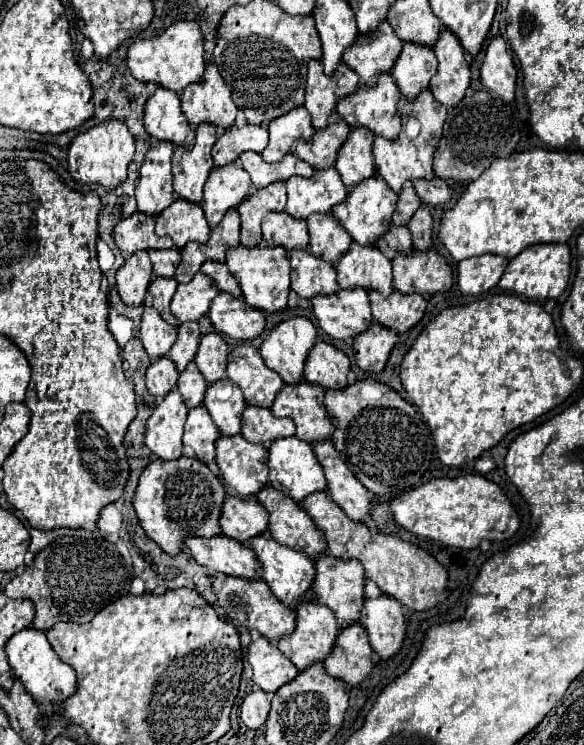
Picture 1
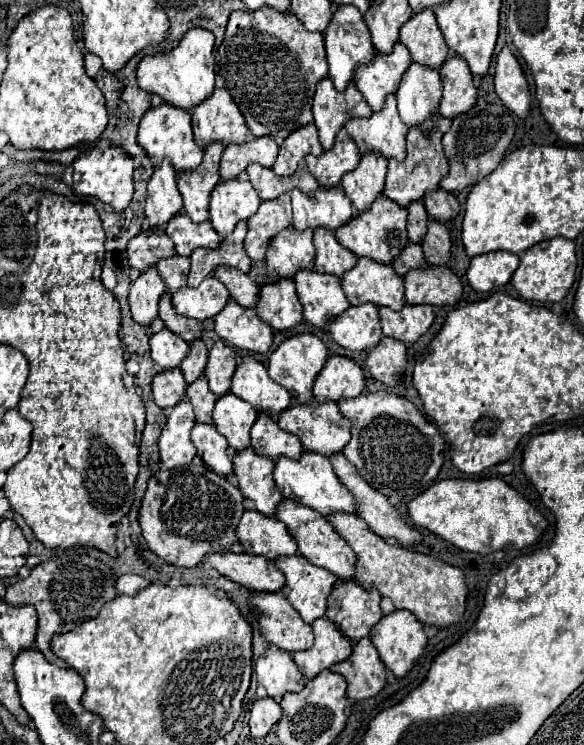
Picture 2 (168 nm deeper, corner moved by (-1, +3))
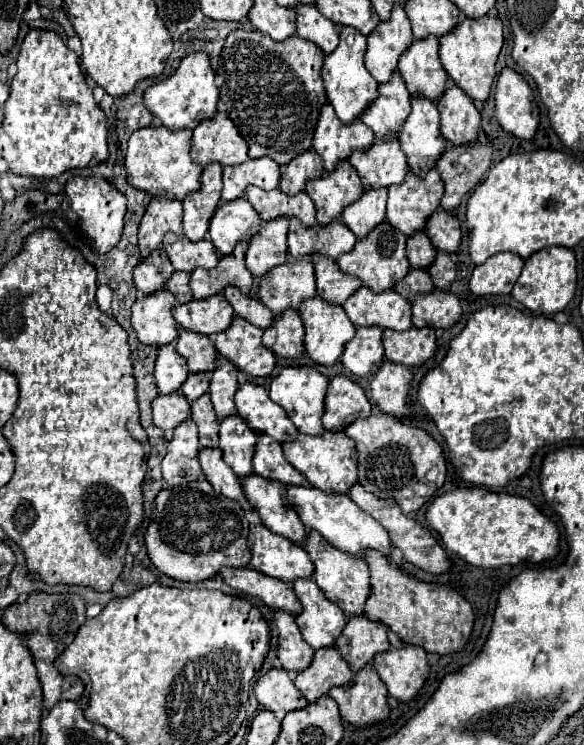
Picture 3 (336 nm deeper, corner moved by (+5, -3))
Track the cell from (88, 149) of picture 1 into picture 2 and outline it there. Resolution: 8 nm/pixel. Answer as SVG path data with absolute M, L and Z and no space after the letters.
M94 144L94 146L84 148L80 152L80 156L72 162L72 166L74 166L74 182L72 182L74 192L78 196L94 196L118 212L124 210L134 194L134 186L132 186L134 164L132 164L132 156L128 156L122 150L124 148L116 148L114 144Z

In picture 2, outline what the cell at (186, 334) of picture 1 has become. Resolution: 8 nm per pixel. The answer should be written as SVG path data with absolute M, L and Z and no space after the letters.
M202 340L190 342L188 356L180 364L180 370L182 370L184 378L186 378L186 382L194 382L204 372L206 358L208 358L208 348L204 346L204 342Z

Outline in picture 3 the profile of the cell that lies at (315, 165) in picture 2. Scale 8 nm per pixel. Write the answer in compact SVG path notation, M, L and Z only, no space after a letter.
M338 162L336 170L324 174L320 180L310 180L306 184L306 194L316 206L316 220L320 226L334 222L342 216L342 210L354 204L364 192L358 172L350 162Z

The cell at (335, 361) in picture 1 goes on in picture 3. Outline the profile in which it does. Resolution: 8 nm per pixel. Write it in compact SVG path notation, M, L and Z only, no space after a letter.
M336 376L326 394L326 412L324 412L324 428L342 432L350 426L358 416L368 418L372 414L372 404L364 396L364 390L346 376Z

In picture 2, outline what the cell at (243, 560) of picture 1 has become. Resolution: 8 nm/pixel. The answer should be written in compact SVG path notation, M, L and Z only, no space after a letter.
M216 552L208 554L204 562L248 590L274 592L284 586L284 574L264 556L252 556L246 552Z

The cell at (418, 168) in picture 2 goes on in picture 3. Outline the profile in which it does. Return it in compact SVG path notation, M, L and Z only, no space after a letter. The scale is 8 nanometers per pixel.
M430 170L426 178L408 172L404 184L388 188L386 220L406 236L426 230L426 222L440 206L442 194L444 182L436 170Z

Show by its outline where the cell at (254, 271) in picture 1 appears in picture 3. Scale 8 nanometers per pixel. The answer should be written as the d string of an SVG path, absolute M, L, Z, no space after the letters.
M286 310L274 326L264 330L264 346L280 358L300 358L304 354L304 324L296 310Z

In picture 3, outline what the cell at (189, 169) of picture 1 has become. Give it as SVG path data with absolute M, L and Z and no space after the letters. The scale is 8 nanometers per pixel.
M210 164L202 174L202 188L186 196L184 204L184 234L192 242L200 242L206 238L210 218L214 216L214 208L220 206L222 192L222 166Z

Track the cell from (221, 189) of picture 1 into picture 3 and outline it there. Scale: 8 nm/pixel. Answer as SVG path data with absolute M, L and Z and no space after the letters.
M238 198L218 206L214 218L210 220L208 238L220 256L228 256L238 242L248 242L254 234L258 234L260 226L262 220L258 212L246 198Z

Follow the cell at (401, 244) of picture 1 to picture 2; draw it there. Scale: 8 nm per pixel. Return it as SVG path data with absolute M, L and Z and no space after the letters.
M408 242L404 252L400 252L400 256L396 256L396 260L392 260L392 268L396 270L398 276L404 276L412 268L422 268L424 264L426 264L426 260L424 260L422 248L420 248L420 244L414 244L414 242Z

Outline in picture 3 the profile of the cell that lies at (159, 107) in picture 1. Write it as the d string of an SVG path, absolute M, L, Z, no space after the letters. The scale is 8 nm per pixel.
M150 126L136 130L130 136L128 152L126 152L126 178L128 184L148 192L150 196L164 196L170 200L182 200L186 194L198 190L202 166L196 166L190 158L190 130L170 132L164 126Z

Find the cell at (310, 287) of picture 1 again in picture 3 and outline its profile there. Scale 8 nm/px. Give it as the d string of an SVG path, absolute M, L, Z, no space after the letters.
M310 298L310 300L302 302L300 318L306 326L306 338L304 338L306 354L316 364L334 366L340 360L346 342L350 342L350 338L354 338L354 334L356 334L356 326L348 320L344 308L342 306L328 306L328 302L324 302L322 298Z

